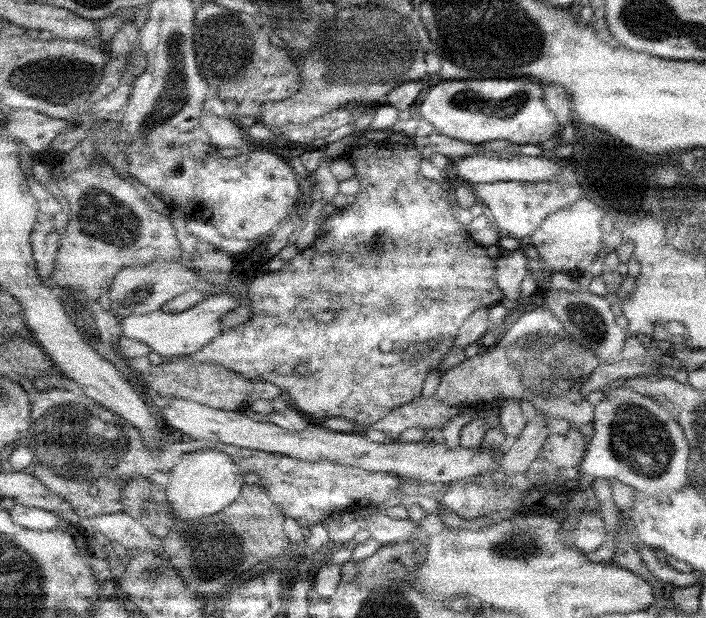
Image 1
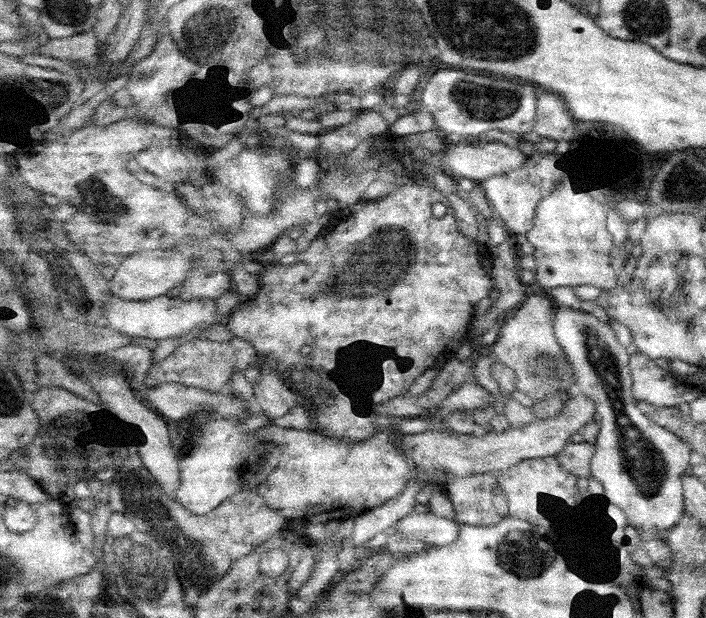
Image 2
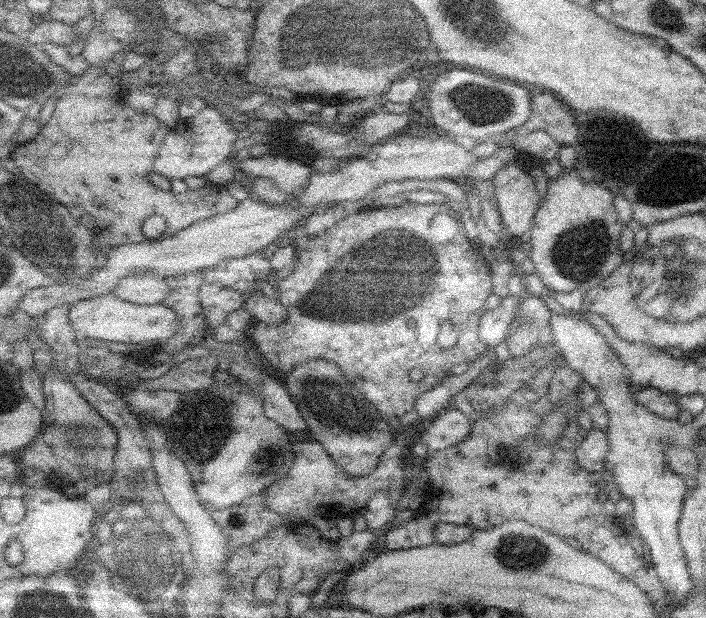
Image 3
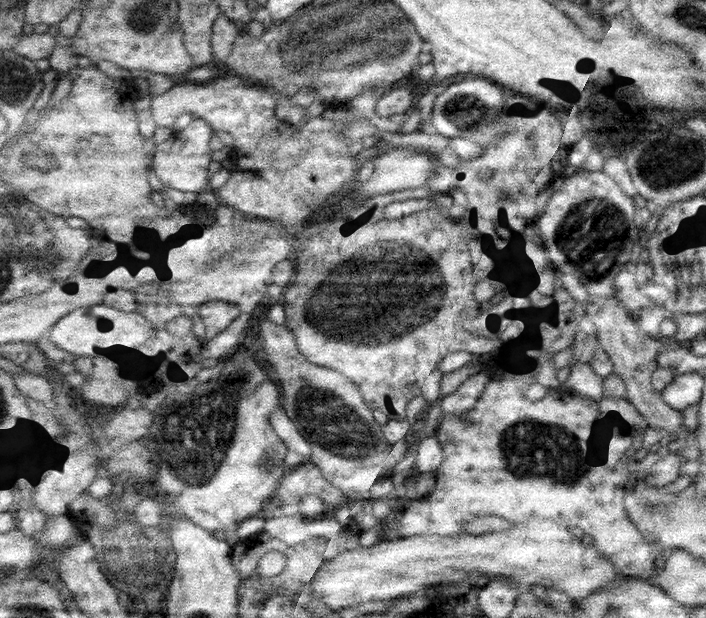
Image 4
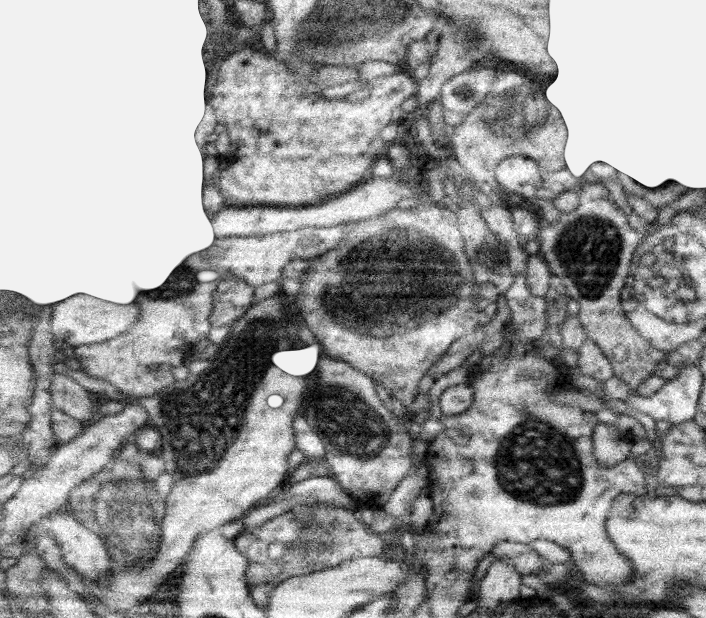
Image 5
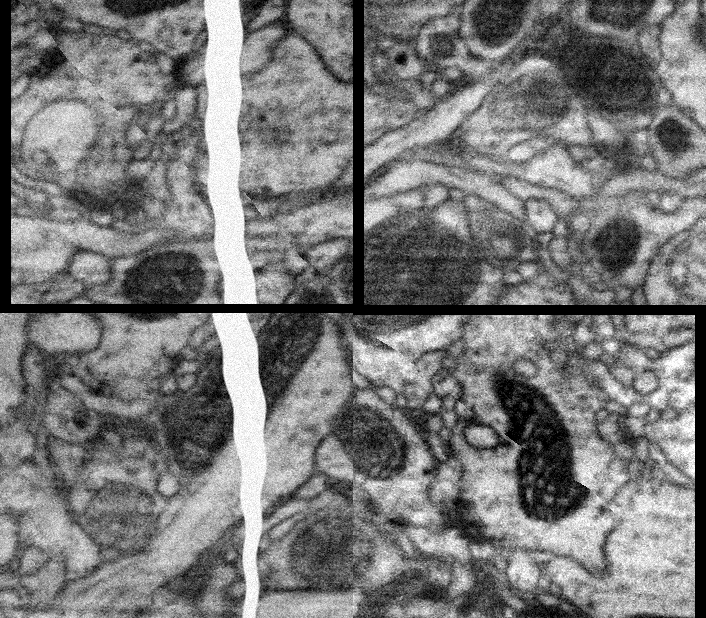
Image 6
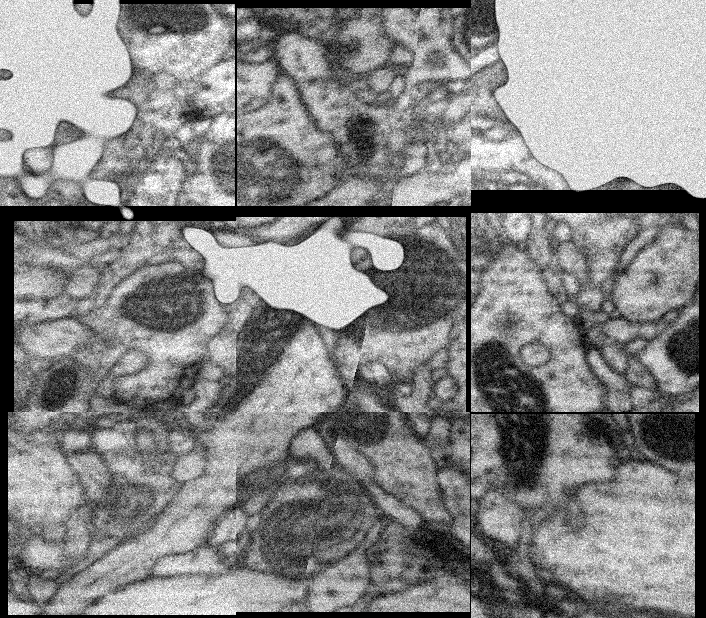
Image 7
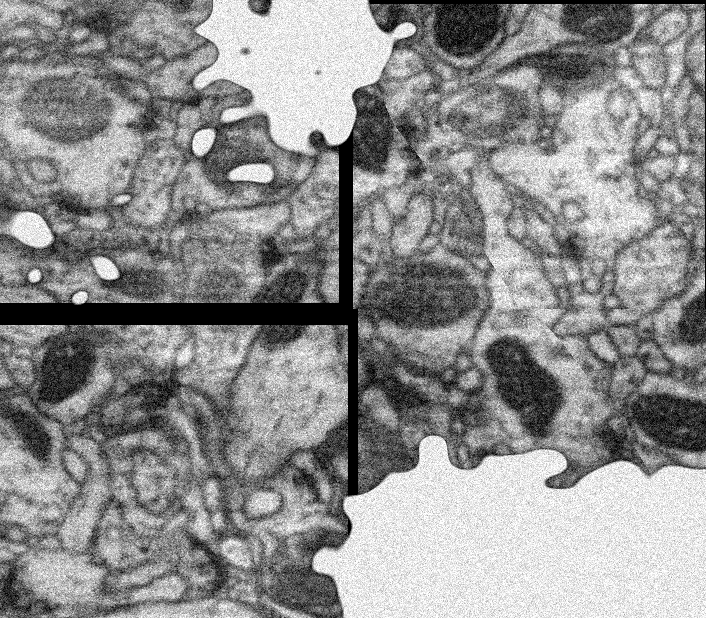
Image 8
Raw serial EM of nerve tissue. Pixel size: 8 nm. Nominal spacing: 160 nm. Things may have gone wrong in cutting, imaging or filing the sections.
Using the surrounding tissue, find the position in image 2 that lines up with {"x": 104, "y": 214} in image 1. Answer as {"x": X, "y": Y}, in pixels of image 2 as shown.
{"x": 100, "y": 204}

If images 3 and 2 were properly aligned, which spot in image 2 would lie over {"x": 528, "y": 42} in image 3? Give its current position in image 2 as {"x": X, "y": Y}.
{"x": 523, "y": 43}

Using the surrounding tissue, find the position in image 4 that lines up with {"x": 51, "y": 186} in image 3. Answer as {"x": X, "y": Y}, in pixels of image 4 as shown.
{"x": 44, "y": 199}

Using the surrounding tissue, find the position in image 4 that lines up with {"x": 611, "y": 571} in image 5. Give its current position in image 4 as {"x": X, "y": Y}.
{"x": 618, "y": 558}

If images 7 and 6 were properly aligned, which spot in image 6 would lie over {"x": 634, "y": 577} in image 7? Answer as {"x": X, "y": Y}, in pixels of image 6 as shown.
{"x": 637, "y": 587}

